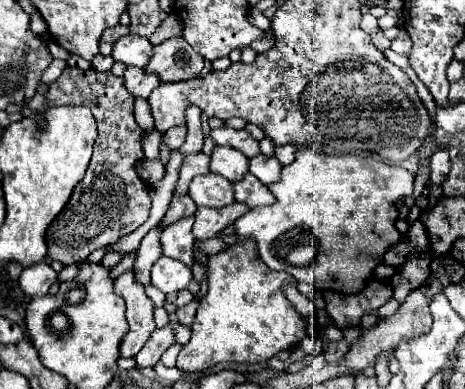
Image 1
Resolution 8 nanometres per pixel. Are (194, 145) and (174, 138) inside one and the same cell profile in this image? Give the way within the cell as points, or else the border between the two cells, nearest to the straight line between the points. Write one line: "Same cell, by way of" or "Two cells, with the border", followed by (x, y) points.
Two cells, with the border (179, 151), (179, 149), (184, 145), (184, 142), (186, 141), (187, 127), (185, 125)

